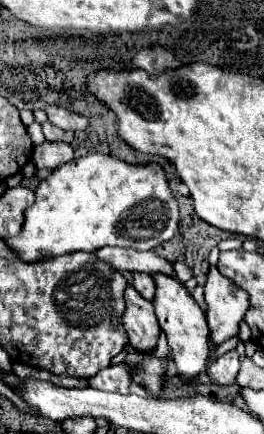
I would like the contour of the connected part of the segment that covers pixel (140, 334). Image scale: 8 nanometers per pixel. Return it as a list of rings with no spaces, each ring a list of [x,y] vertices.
[[[130,285],[126,289],[126,313],[124,313],[124,329],[130,339],[130,347],[140,353],[156,351],[160,325],[154,313],[154,305],[140,297],[136,289]]]

